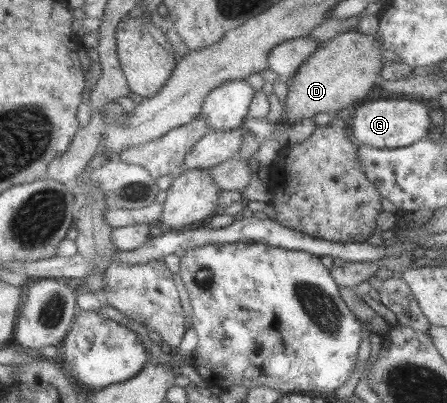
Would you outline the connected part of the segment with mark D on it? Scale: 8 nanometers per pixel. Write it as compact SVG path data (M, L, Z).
M355 29L338 33L324 41L302 62L292 77L288 93L284 98L282 124L292 127L302 118L310 118L315 113L335 114L341 108L351 108L355 101L362 99L376 85L383 61L387 58L376 34L360 35Z

